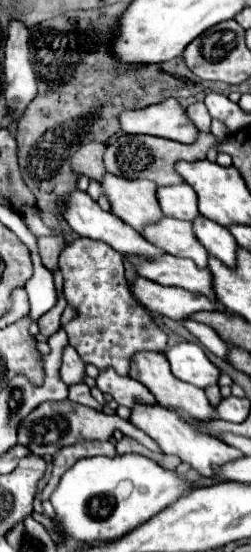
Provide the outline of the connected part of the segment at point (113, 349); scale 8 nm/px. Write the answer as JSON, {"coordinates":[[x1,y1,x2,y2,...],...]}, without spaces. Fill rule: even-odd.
{"coordinates":[[84,237,72,241,72,245,68,245,60,253,60,271,64,275,64,295,68,299,68,305,72,305,78,311,78,317,64,325,70,345,78,351,78,355,82,357,84,363,92,363,100,371,112,367,118,375,128,375,130,359,134,353,164,351,166,341,168,341,166,333,154,323,154,319,146,313,146,309,128,291,123,260,123,255,114,251,110,245,106,245,102,241,90,241]]}

